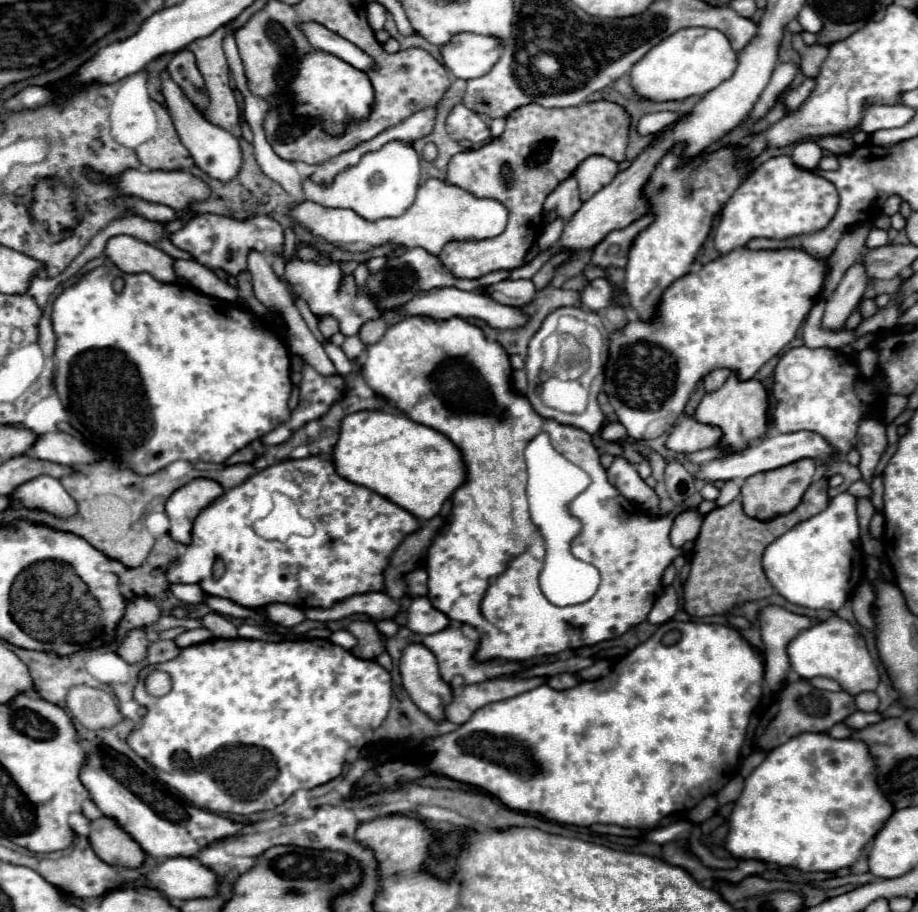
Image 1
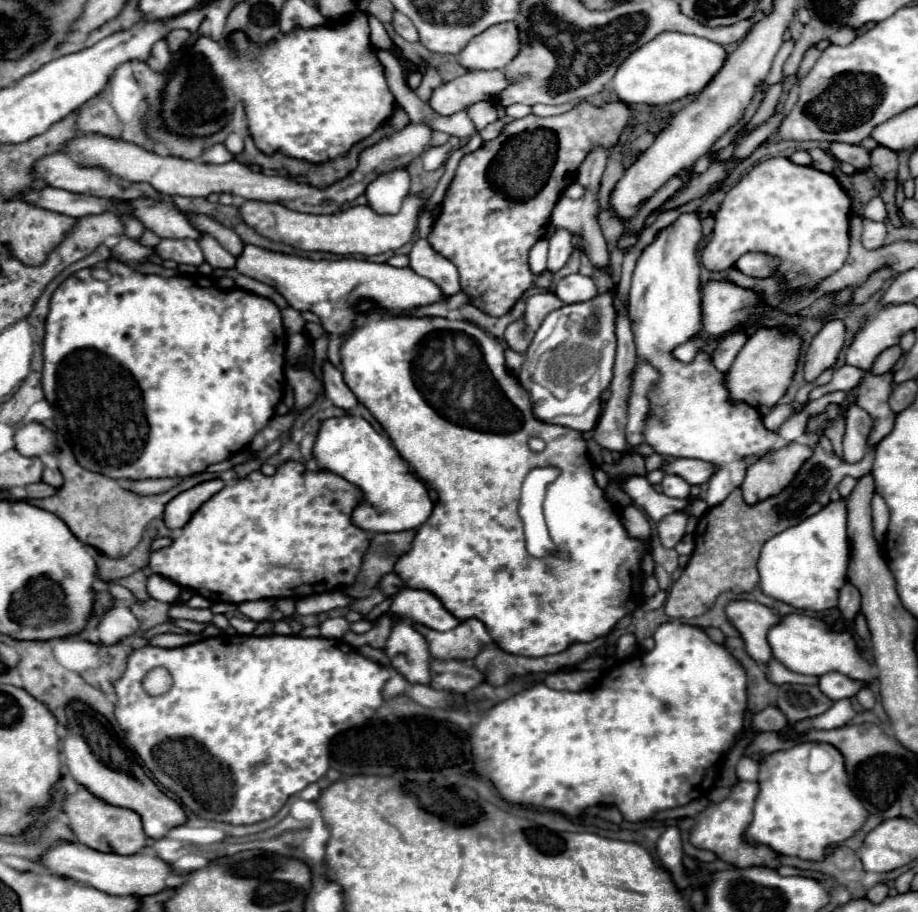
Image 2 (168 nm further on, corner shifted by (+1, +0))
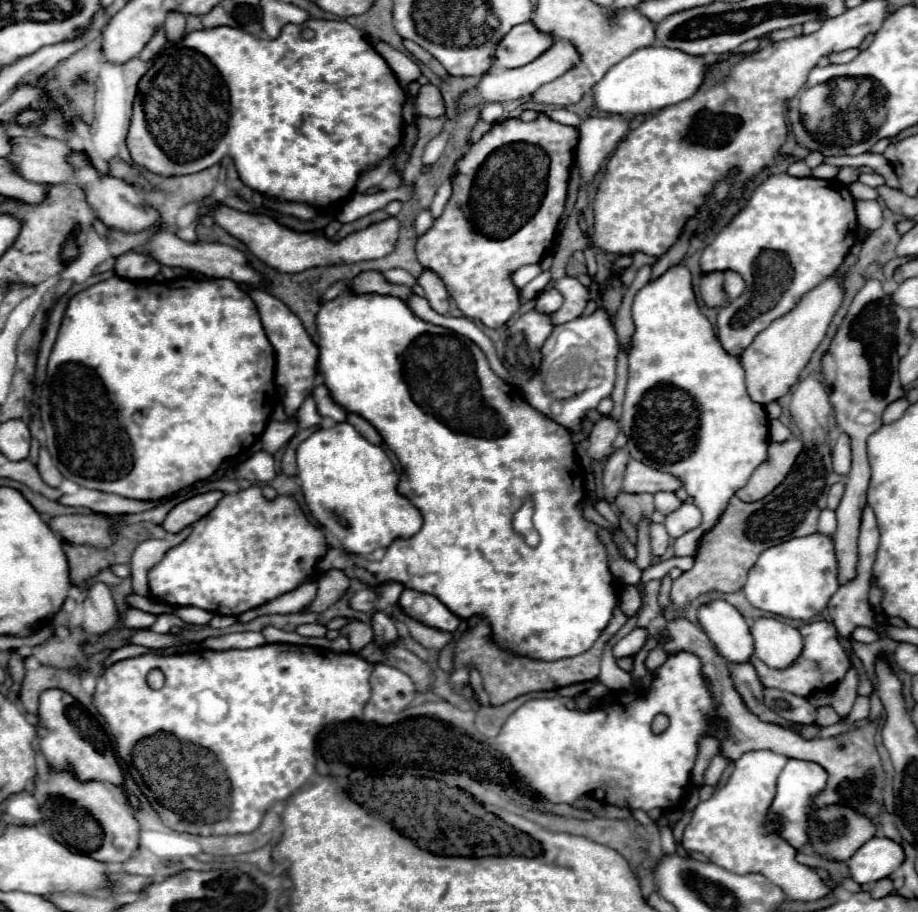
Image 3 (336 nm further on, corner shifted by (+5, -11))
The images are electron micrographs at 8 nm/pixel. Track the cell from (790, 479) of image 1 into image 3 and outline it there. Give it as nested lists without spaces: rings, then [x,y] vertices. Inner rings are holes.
[[[791,438],[785,442],[771,442],[767,460],[757,466],[747,486],[737,490],[737,496],[743,502],[757,502],[769,492],[773,492],[791,470],[801,448],[803,448],[803,442],[799,438]]]

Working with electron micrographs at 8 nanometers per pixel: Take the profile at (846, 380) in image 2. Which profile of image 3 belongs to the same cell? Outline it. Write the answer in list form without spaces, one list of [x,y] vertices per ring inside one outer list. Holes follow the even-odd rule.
[[[841,434],[839,442],[833,448],[833,470],[841,476],[845,476],[851,468],[851,448],[849,448],[849,436]]]

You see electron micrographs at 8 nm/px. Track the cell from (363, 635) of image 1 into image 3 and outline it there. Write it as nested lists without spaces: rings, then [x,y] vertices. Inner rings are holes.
[[[303,624],[303,626],[297,626],[295,632],[299,636],[315,636],[315,638],[319,638],[319,636],[325,636],[327,628],[321,626],[321,624]]]

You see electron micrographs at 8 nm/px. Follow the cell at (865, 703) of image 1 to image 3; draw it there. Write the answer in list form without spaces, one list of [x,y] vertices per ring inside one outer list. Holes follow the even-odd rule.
[[[859,696],[853,704],[853,710],[849,712],[849,716],[845,718],[849,724],[857,722],[857,720],[863,720],[869,716],[869,698],[867,696]]]

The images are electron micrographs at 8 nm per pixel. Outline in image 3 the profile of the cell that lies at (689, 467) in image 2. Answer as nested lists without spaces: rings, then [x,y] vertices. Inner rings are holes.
[[[631,458],[627,468],[625,468],[621,492],[629,492],[629,494],[649,492],[649,494],[655,494],[659,490],[675,492],[677,488],[681,488],[681,482],[675,476],[665,474],[661,470],[655,470],[647,464],[641,464],[639,460]]]

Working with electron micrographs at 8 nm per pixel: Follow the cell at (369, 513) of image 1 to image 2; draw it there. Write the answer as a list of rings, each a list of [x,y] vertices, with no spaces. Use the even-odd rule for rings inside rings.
[[[287,461],[285,465],[281,465],[277,469],[275,475],[267,477],[259,471],[253,471],[251,475],[247,475],[245,479],[237,479],[235,483],[231,485],[225,485],[217,495],[213,495],[209,501],[205,501],[191,517],[191,521],[185,525],[183,529],[183,535],[179,539],[175,539],[171,545],[163,547],[163,549],[157,549],[151,553],[151,571],[153,573],[159,573],[163,577],[167,577],[169,581],[181,585],[181,587],[189,587],[193,589],[197,595],[201,597],[209,597],[211,601],[215,603],[221,603],[221,601],[229,601],[229,603],[245,603],[245,601],[257,601],[257,599],[301,599],[309,593],[327,593],[327,591],[337,591],[337,589],[343,589],[347,585],[351,585],[361,569],[361,563],[363,563],[363,557],[369,549],[369,541],[371,541],[371,533],[363,531],[361,527],[353,525],[351,523],[351,515],[353,515],[353,509],[357,505],[361,505],[363,501],[363,493],[361,489],[357,489],[353,483],[345,481],[343,477],[331,473],[331,471],[309,471],[303,467],[303,463],[299,461]]]

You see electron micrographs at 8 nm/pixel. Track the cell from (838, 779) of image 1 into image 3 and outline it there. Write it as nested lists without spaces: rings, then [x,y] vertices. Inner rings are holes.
[[[791,758],[779,774],[777,796],[773,800],[771,810],[781,816],[781,826],[783,826],[781,836],[793,848],[801,848],[803,844],[807,844],[807,818],[809,818],[809,810],[811,810],[809,804],[811,804],[811,798],[825,788],[825,782],[827,782],[827,772],[819,764],[795,760],[795,758]]]

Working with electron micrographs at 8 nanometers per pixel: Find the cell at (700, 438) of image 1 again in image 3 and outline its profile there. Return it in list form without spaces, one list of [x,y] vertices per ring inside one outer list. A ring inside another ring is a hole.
[[[685,266],[667,270],[655,282],[639,290],[633,302],[635,334],[629,352],[629,382],[623,402],[621,430],[627,436],[625,450],[631,458],[669,472],[693,498],[703,520],[693,532],[685,532],[675,540],[675,556],[695,556],[699,538],[709,532],[727,508],[729,498],[747,484],[753,470],[767,458],[769,418],[765,406],[753,402],[745,388],[745,370],[737,356],[729,356],[717,340],[711,322],[701,314],[691,288],[691,274]]]

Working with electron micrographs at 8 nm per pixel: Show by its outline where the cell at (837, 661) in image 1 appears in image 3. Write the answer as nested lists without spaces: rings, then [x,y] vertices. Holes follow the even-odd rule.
[[[755,618],[751,620],[749,630],[753,636],[755,656],[769,668],[787,668],[803,650],[799,630],[775,618]]]

